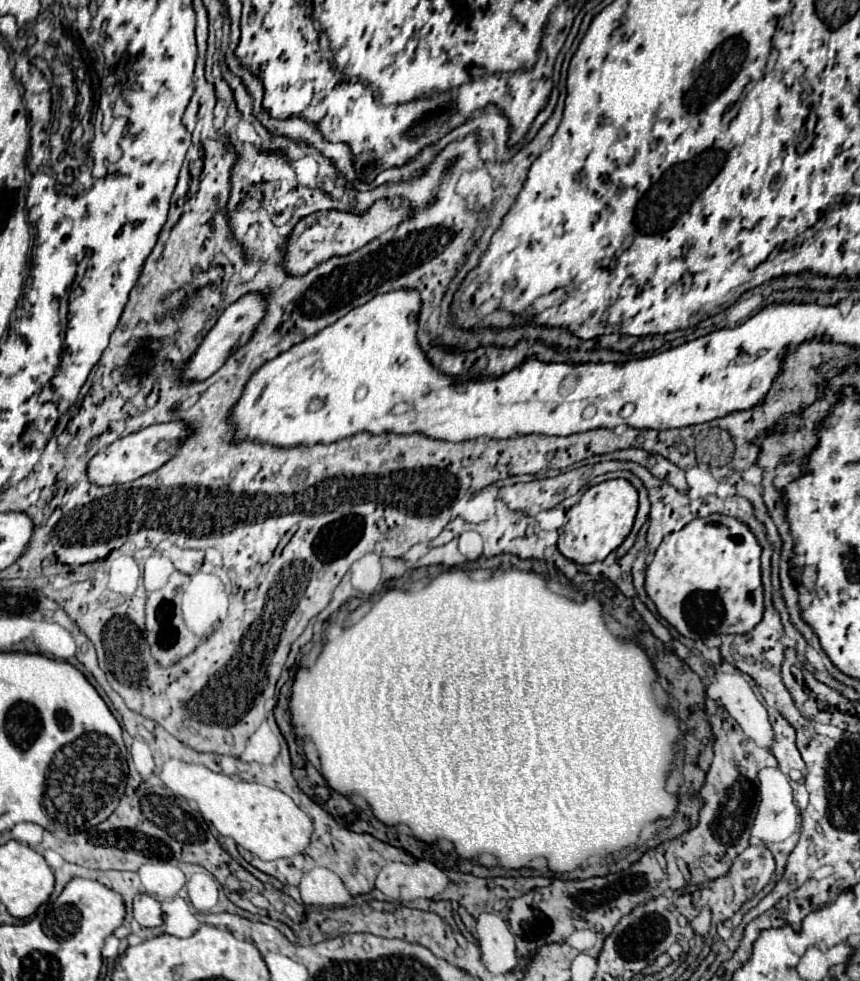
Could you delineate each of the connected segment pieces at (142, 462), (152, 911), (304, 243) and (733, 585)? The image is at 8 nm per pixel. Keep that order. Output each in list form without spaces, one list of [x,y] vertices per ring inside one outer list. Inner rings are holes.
[[[173,421],[173,423],[163,423],[163,425],[151,425],[127,437],[121,437],[115,443],[111,443],[107,449],[99,451],[97,455],[89,459],[87,479],[91,479],[91,483],[99,487],[107,487],[107,485],[129,483],[151,471],[157,471],[161,465],[165,465],[173,457],[183,435],[185,435],[185,425],[181,421]]]
[[[137,895],[135,897],[133,915],[141,927],[157,927],[163,923],[161,903],[151,895]]]
[[[389,199],[377,201],[365,215],[353,215],[353,213],[341,213],[341,211],[319,211],[313,215],[303,217],[295,227],[293,233],[289,235],[285,243],[285,255],[283,255],[283,269],[287,275],[305,275],[307,271],[315,269],[319,263],[339,257],[339,255],[349,255],[381,233],[397,227],[403,219],[409,217],[409,203],[401,201],[395,205]]]
[[[713,513],[687,523],[681,531],[669,533],[659,545],[651,565],[647,567],[645,591],[655,601],[657,611],[681,635],[699,641],[707,635],[747,633],[763,619],[763,583],[761,583],[761,545],[751,529],[729,515]]]

